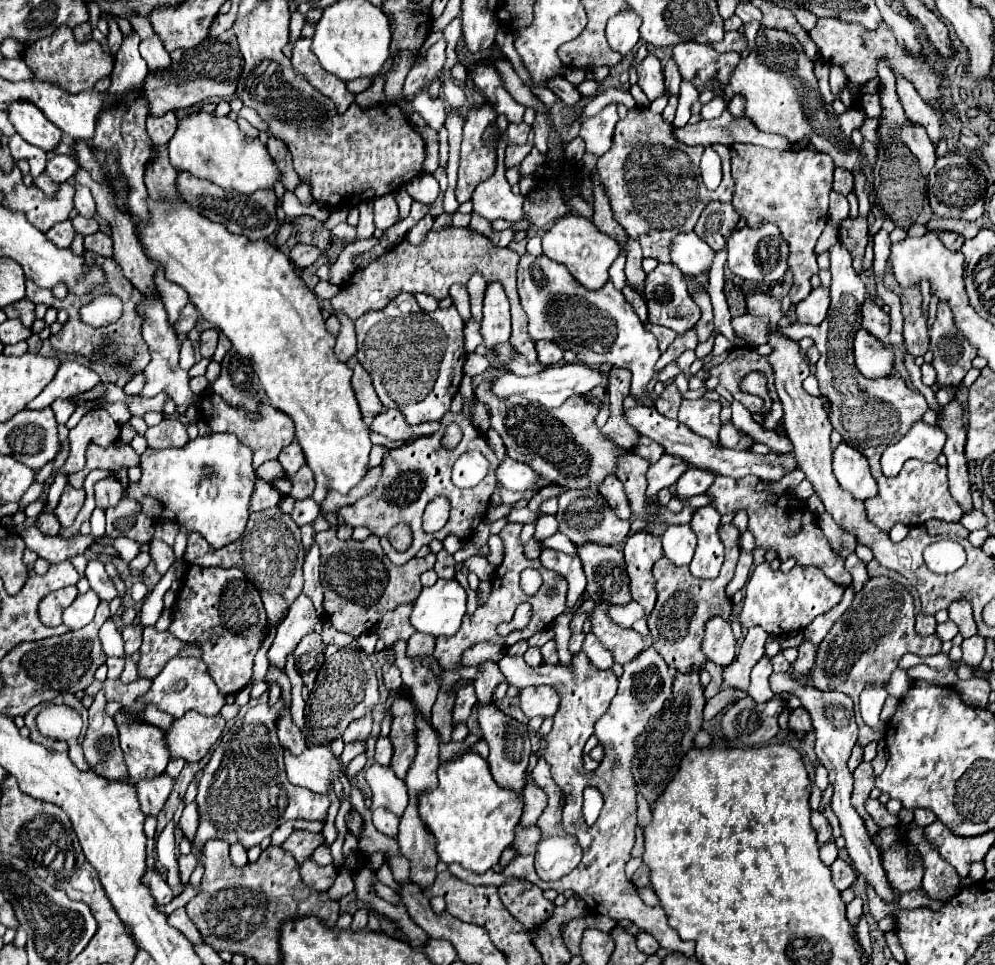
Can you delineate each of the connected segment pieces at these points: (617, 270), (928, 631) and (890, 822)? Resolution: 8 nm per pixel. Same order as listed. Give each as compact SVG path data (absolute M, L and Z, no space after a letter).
M620 253L616 257L616 261L612 263L612 267L610 267L610 281L618 289L622 289L626 285L626 279L624 279L624 253Z
M922 611L916 615L916 631L918 635L926 637L926 635L932 635L936 631L936 619L932 615L924 615Z
M868 799L866 801L866 811L872 815L872 819L878 823L878 827L898 827L900 819L898 815L892 815L886 805L882 805L878 799Z

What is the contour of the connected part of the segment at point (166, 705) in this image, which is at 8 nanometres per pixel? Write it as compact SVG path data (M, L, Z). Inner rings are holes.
M174 657L170 659L170 663L164 667L164 671L152 681L152 687L146 695L142 695L136 705L132 707L124 707L124 711L128 713L128 717L134 721L134 723L144 723L142 715L144 715L144 709L148 705L156 705L160 711L166 711L170 713L172 717L174 715L184 715L186 711L198 711L202 715L218 715L220 709L226 705L226 697L218 691L214 679L210 677L208 673L208 667L204 661L200 659L194 659L194 657ZM178 679L186 679L186 687L182 691L174 691L174 685L178 683Z

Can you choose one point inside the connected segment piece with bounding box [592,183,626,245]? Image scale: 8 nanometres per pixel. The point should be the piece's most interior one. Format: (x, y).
(603, 219)

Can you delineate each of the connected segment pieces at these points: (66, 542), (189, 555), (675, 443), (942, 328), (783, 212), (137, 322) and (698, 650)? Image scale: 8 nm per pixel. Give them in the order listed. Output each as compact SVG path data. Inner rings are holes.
M30 527L24 533L16 533L16 535L22 535L26 547L36 551L38 557L48 559L50 563L64 561L64 559L70 559L72 555L84 553L98 539L94 535L78 535L74 539L62 539L58 535L56 537L46 537L36 527Z
M278 507L264 509L260 513L252 513L248 517L246 531L242 533L242 539L226 545L224 549L214 549L206 543L206 539L200 533L188 535L188 545L184 551L184 561L190 565L200 567L238 567L246 573L246 577L258 587L270 627L278 623L282 613L294 603L294 599L302 593L302 541L300 541L300 527L292 521L290 515L284 515Z
M630 407L624 409L624 419L628 425L632 425L640 435L646 435L650 439L654 439L656 443L660 443L664 447L664 451L668 455L674 457L682 457L688 463L696 465L696 467L706 467L706 469L714 469L720 475L726 477L744 477L744 475L756 475L758 479L770 479L770 481L778 481L782 479L786 473L794 471L794 455L756 455L752 451L734 451L734 449L726 449L726 447L714 447L708 439L694 435L692 431L686 431L686 427L682 427L682 423L678 423L676 419L668 419L664 415L660 415L654 407Z
M944 301L938 305L938 317L930 331L930 349L934 353L932 365L938 373L940 387L960 385L972 367L972 359L978 355L956 327L950 305Z
M736 143L730 147L732 149L732 177L736 181L736 191L734 191L734 207L736 211L746 217L750 227L758 227L762 221L776 223L782 231L782 237L790 245L790 259L788 265L794 273L794 285L790 289L790 301L796 305L810 293L810 277L818 273L818 263L816 263L816 241L820 233L826 227L828 219L828 193L832 189L832 173L834 173L834 161L826 153L802 149L802 151L776 151L776 149L766 149L766 147L756 147L756 145L746 145L746 143Z
M90 251L85 252L85 259L87 267L96 265L96 267L104 269L104 279L106 279L106 281L104 281L102 287L96 285L92 291L88 291L88 293L82 295L82 297L74 295L74 293L68 293L68 295L60 301L60 304L51 304L51 306L49 306L57 310L65 309L68 317L70 317L70 319L64 323L62 331L60 331L58 335L50 337L52 347L54 347L58 353L78 353L78 355L88 357L90 361L102 361L106 367L118 365L122 359L126 359L130 369L134 369L134 371L144 371L146 363L150 363L150 355L148 355L148 347L146 347L146 343L144 343L144 339L142 339L142 317L140 317L140 313L138 313L138 305L142 303L140 291L136 291L134 285L132 285L128 279L124 279L122 269L118 267L118 263L116 263L114 259L104 259L104 257ZM98 293L114 293L114 295L118 295L118 297L122 299L122 303L124 303L124 315L122 315L122 319L116 321L114 325L94 329L94 327L90 327L90 325L86 325L86 323L82 323L82 321L78 319L78 309L88 304L88 301L90 301L92 297L96 297Z
M732 521L726 525L720 525L720 539L724 543L726 557L724 557L720 575L716 579L696 579L688 567L678 567L674 563L670 563L666 557L662 557L654 565L658 603L648 617L650 635L654 639L652 647L676 671L688 671L690 667L702 669L702 665L706 661L706 655L702 653L702 639L704 639L706 623L712 617L730 619L730 615L732 615L732 601L724 593L724 587L734 577L734 569L736 569L738 555L740 555L740 545L738 545L740 531L732 525Z

